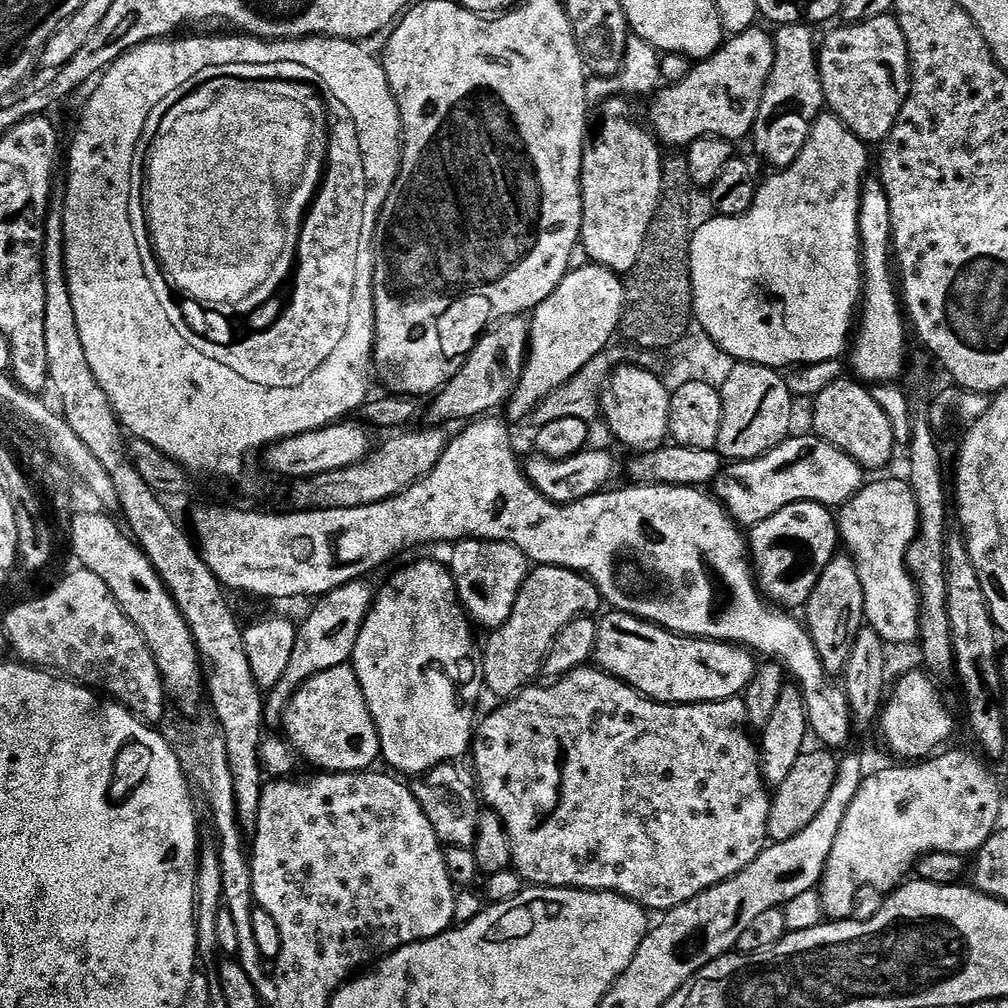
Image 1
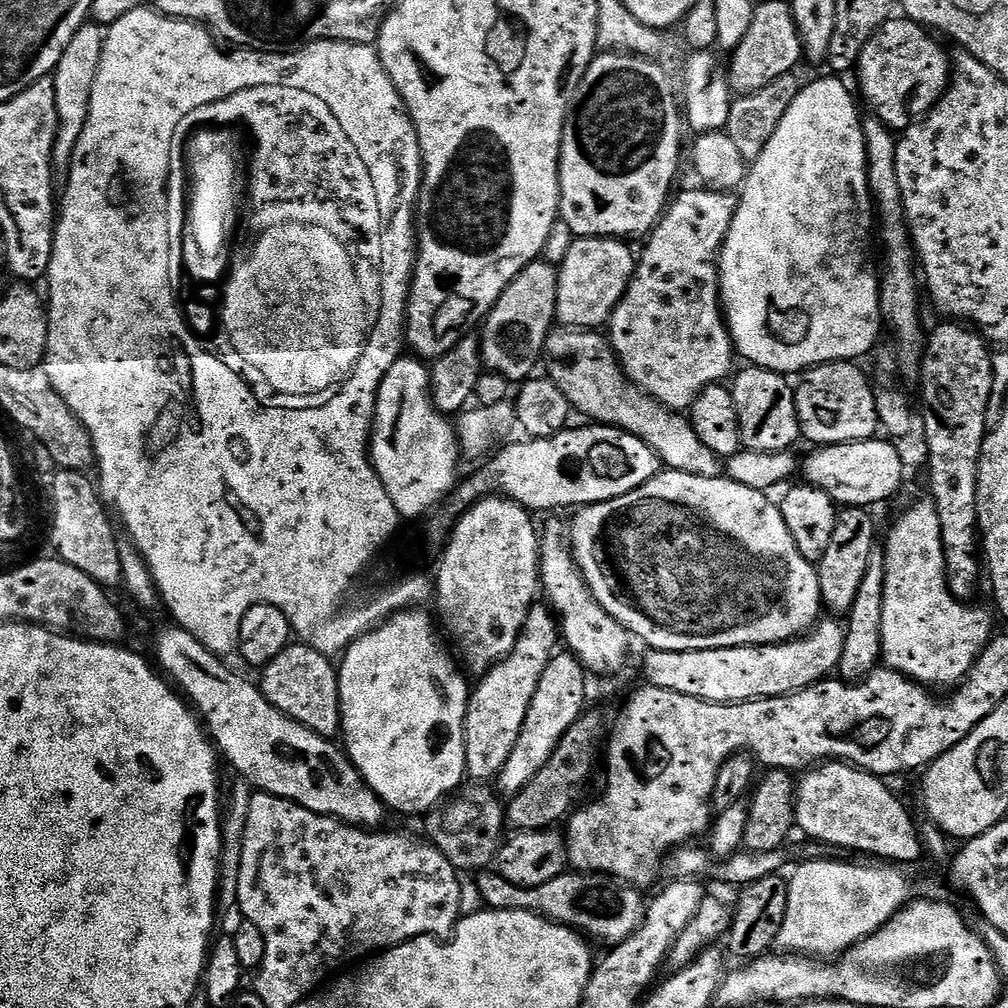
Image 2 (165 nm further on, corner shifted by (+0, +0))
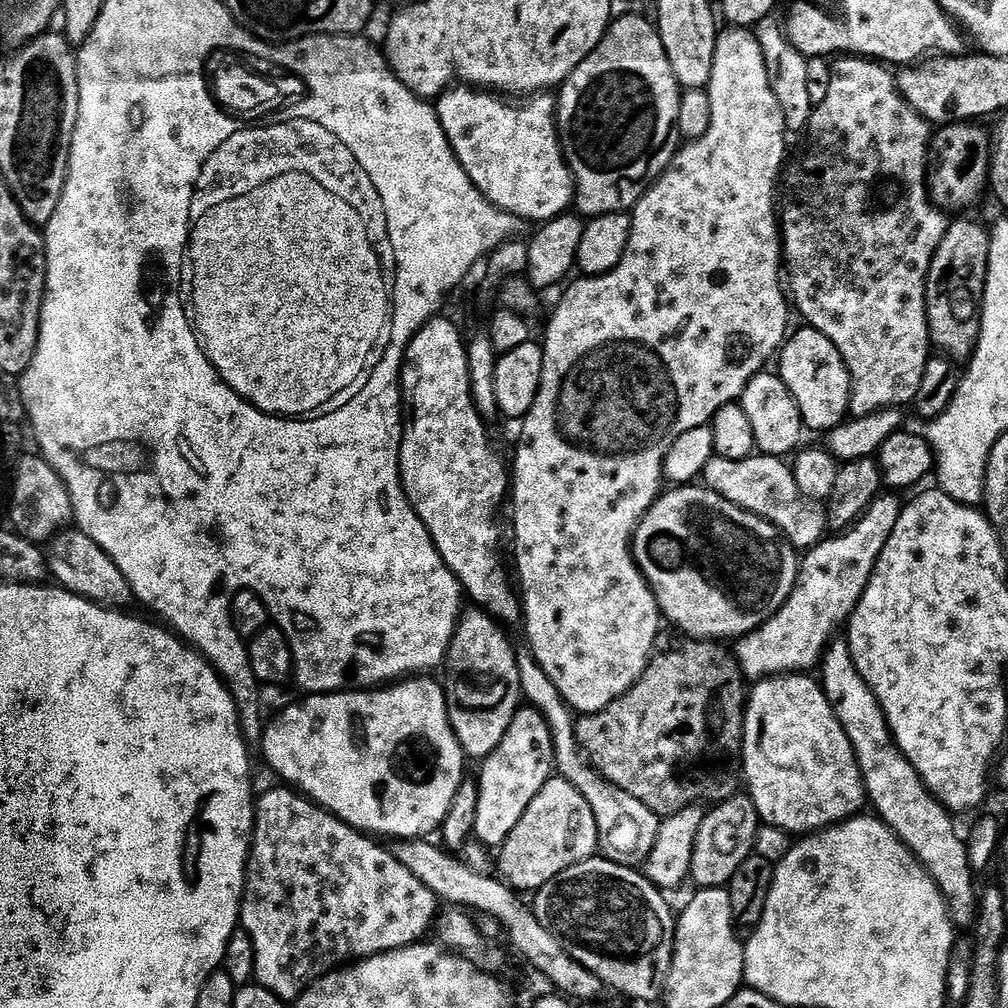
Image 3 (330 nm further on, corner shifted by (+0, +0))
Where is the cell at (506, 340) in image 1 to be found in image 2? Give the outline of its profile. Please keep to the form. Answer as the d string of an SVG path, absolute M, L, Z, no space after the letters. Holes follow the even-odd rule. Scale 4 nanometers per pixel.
M533 261L523 269L512 280L510 286L500 296L498 302L486 315L480 330L480 348L483 367L490 372L496 372L502 377L506 377L510 382L522 382L529 379L533 372L538 358L543 355L544 345L551 333L551 324L555 323L556 317L556 296L557 269L544 264L545 261Z

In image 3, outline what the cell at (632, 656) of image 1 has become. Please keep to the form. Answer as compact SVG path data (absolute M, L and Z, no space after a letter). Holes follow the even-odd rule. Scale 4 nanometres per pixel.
M883 502L877 503L871 514L861 516L847 532L835 538L825 538L815 548L809 548L803 553L799 561L795 588L788 601L755 632L741 636L735 645L737 648L734 648L734 655L741 672L749 681L759 682L771 676L785 674L808 674L821 663L824 651L839 633L836 631L839 630L840 624L846 623L848 615L851 617L860 605L860 600L872 580L872 572L876 568L878 558L894 530L897 515L895 507L887 508Z

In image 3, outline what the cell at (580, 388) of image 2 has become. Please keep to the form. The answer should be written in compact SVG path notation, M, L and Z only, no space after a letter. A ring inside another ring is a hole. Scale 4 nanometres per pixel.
M753 454L742 460L727 460L713 455L712 460L704 468L702 480L709 489L717 492L734 506L752 515L758 515L766 523L772 524L793 549L815 548L825 539L825 513L821 509L819 512L818 509L811 508L816 506L802 495L796 484L793 469L779 456Z

